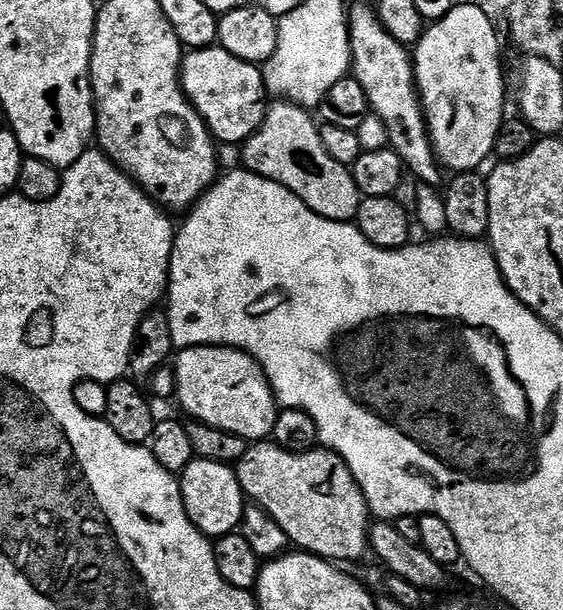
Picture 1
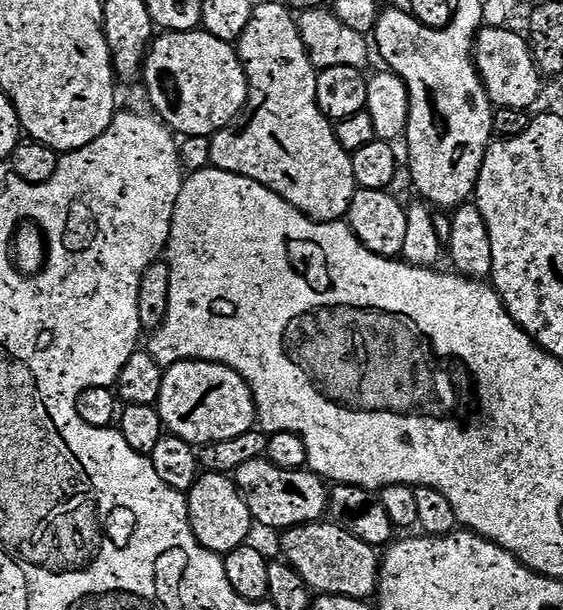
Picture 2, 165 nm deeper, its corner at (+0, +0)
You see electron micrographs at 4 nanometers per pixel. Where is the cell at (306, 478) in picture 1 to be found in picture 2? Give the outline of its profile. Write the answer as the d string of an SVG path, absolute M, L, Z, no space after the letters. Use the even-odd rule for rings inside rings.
M267 458L246 462L234 474L234 483L253 521L264 528L283 530L299 524L315 524L325 519L330 508L330 488L311 470L292 471L280 469Z

